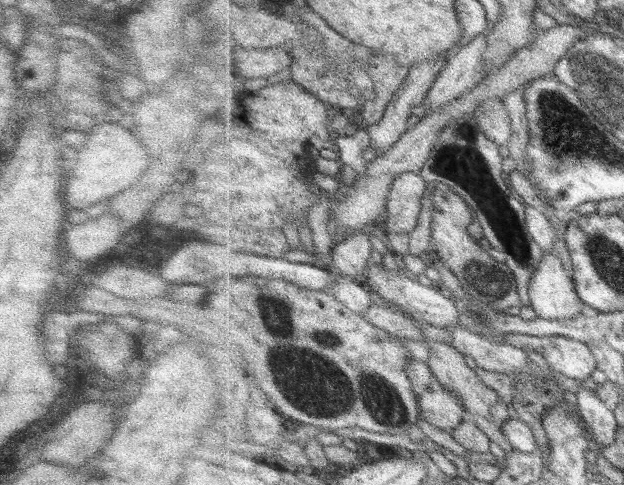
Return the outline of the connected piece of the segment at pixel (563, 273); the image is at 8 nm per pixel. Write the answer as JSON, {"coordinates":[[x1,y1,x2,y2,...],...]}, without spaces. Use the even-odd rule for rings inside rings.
{"coordinates":[[544,252,544,260,538,266,534,280,530,284,530,299,535,311,544,319,574,319,584,313,585,302,581,299,575,286,574,273,570,273,565,262,552,252]]}

